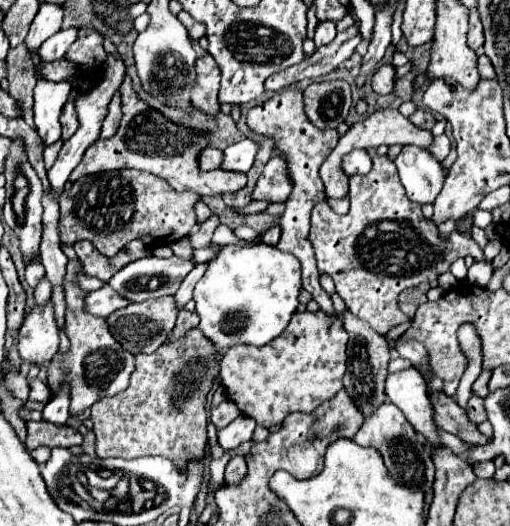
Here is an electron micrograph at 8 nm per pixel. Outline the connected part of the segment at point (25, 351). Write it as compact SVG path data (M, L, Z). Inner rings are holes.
M52 301L34 305L18 331L18 349L22 361L46 365L60 347L60 331L52 311Z

